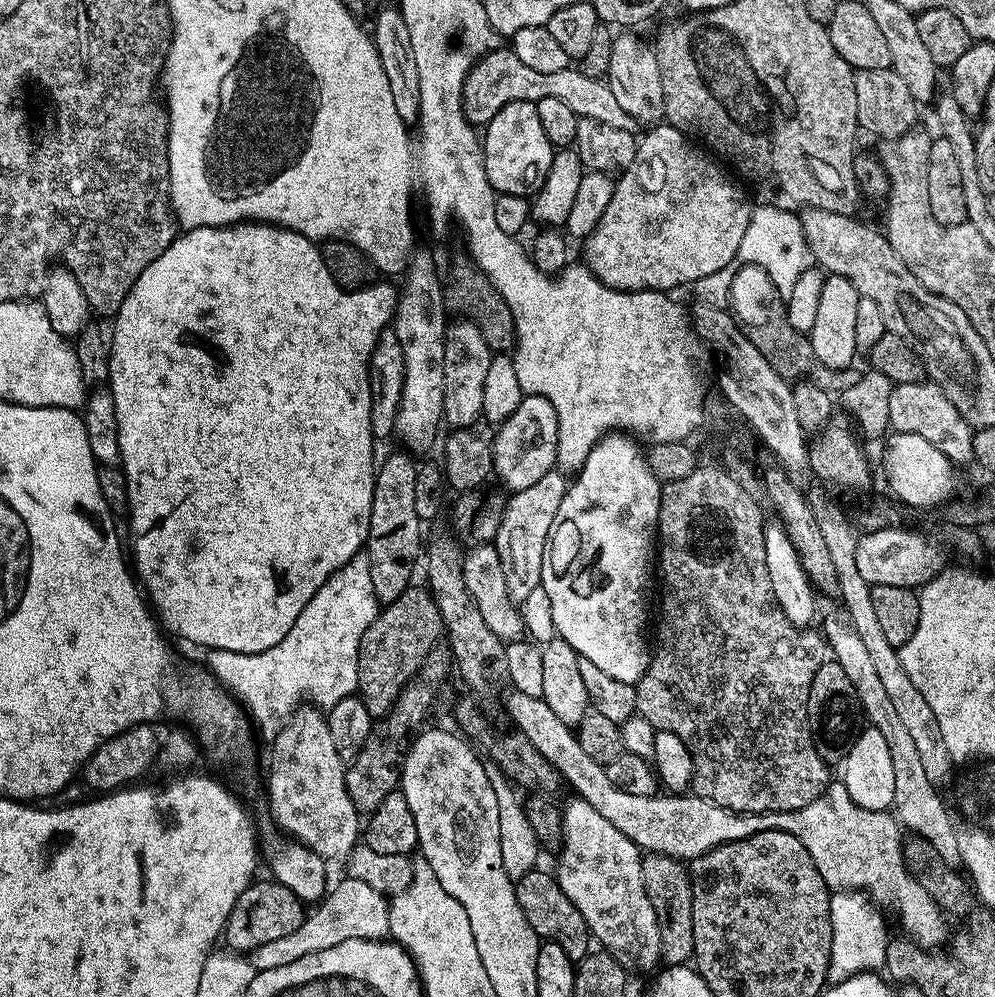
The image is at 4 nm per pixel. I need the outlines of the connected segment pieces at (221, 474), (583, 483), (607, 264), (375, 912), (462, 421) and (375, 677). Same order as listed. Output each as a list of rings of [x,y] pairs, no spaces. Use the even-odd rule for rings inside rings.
[[[245,222],[243,224],[229,224],[227,228],[190,228],[181,231],[170,247],[162,250],[162,254],[158,254],[158,258],[154,258],[154,262],[150,262],[150,266],[146,266],[146,270],[142,270],[138,282],[134,282],[130,294],[126,294],[122,306],[114,317],[112,326],[114,342],[110,350],[110,374],[108,375],[107,387],[112,393],[114,410],[118,414],[119,467],[123,469],[125,482],[128,483],[126,521],[128,521],[128,532],[132,535],[130,560],[134,565],[135,575],[138,577],[159,623],[167,631],[169,628],[174,635],[181,636],[182,639],[189,640],[192,644],[197,644],[198,647],[204,648],[203,650],[217,648],[218,650],[234,650],[238,654],[258,654],[262,650],[270,650],[270,646],[278,646],[278,642],[282,642],[282,638],[286,638],[286,634],[290,634],[294,622],[298,622],[298,614],[302,614],[302,610],[306,610],[306,602],[310,602],[310,598],[314,598],[314,594],[318,594],[320,587],[343,564],[354,559],[365,547],[378,467],[376,452],[372,449],[374,437],[370,422],[370,414],[372,413],[372,374],[370,369],[374,346],[380,335],[393,323],[397,299],[397,285],[373,282],[363,288],[340,287],[339,282],[330,274],[330,270],[326,270],[326,262],[322,258],[317,241],[306,238],[300,232],[289,228],[281,228],[278,224]]]
[[[613,432],[603,436],[590,452],[590,458],[580,467],[578,475],[567,485],[567,492],[562,498],[562,504],[554,516],[553,525],[550,526],[548,536],[548,549],[544,552],[544,565],[542,566],[541,585],[550,594],[550,606],[554,606],[554,626],[557,636],[561,636],[568,645],[577,652],[583,660],[594,662],[602,674],[610,674],[623,684],[635,685],[644,677],[644,671],[648,669],[650,659],[650,636],[644,633],[644,623],[648,620],[648,612],[644,609],[644,591],[648,588],[648,563],[654,560],[654,541],[658,536],[660,523],[660,489],[662,482],[654,474],[654,470],[648,464],[648,458],[641,441],[631,434]]]
[[[661,122],[649,127],[645,132],[648,133],[645,134],[644,140],[642,136],[639,141],[635,162],[619,173],[618,179],[615,181],[610,206],[606,206],[606,214],[602,214],[602,222],[598,222],[598,226],[583,241],[584,257],[582,257],[582,260],[603,284],[611,288],[617,288],[619,292],[647,292],[651,290],[653,292],[667,293],[672,290],[668,288],[680,288],[683,284],[692,286],[696,280],[722,270],[731,262],[731,258],[737,252],[736,245],[742,242],[742,238],[746,238],[746,226],[750,226],[750,214],[754,204],[753,201],[748,201],[747,194],[715,164],[717,161],[707,151],[704,151],[705,153],[699,152],[695,148],[697,145],[672,124]]]
[[[343,879],[331,885],[324,899],[311,909],[310,914],[305,915],[298,930],[286,934],[286,938],[274,938],[274,942],[266,942],[251,952],[250,959],[257,972],[287,966],[289,962],[298,962],[298,958],[306,958],[306,954],[330,950],[330,946],[338,946],[347,940],[379,940],[389,935],[389,901],[386,897],[371,886],[366,886],[366,882]]]
[[[460,318],[455,322],[449,323],[444,333],[444,349],[446,358],[444,359],[444,419],[443,423],[449,429],[468,428],[477,423],[483,417],[483,394],[485,393],[486,374],[489,373],[490,364],[494,353],[486,338],[483,337],[482,330],[476,323],[469,319]]]
[[[411,586],[392,604],[385,604],[376,613],[376,621],[362,634],[362,642],[358,646],[358,695],[364,701],[366,710],[370,710],[373,718],[382,718],[394,706],[398,694],[417,675],[416,672],[432,655],[442,636],[442,625],[438,606],[434,602],[427,587]]]

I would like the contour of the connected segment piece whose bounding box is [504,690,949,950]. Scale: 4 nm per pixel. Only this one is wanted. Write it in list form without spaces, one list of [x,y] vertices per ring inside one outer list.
[[[508,690],[504,696],[504,708],[508,716],[513,720],[515,731],[520,732],[538,750],[544,758],[560,773],[560,779],[565,785],[570,784],[575,795],[579,799],[590,802],[606,822],[618,826],[630,842],[634,842],[645,853],[657,852],[673,856],[676,860],[691,862],[706,854],[711,848],[717,848],[729,842],[738,842],[742,838],[750,838],[759,832],[765,832],[773,828],[794,834],[802,846],[806,846],[806,854],[814,858],[814,866],[818,866],[818,874],[826,882],[830,890],[841,892],[862,892],[869,897],[873,904],[881,909],[889,908],[900,919],[900,928],[905,937],[914,944],[919,944],[925,950],[936,950],[944,939],[947,941],[948,928],[944,925],[942,910],[937,901],[912,877],[910,869],[904,865],[904,836],[900,827],[900,821],[891,811],[875,812],[863,809],[848,797],[846,786],[843,782],[829,783],[824,790],[824,795],[814,802],[802,806],[793,812],[762,812],[759,814],[741,814],[731,812],[728,808],[718,806],[714,802],[704,799],[695,794],[657,794],[655,796],[639,796],[638,794],[626,794],[608,776],[608,768],[603,764],[594,762],[586,750],[578,742],[573,725],[562,722],[550,706],[546,706],[543,696],[530,697],[515,690]]]

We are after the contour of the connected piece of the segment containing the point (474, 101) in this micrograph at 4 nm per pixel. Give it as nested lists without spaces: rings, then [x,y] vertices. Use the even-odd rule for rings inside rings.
[[[493,50],[482,59],[477,60],[468,72],[464,83],[464,113],[474,126],[487,126],[490,118],[502,110],[510,102],[526,102],[542,98],[562,98],[576,116],[594,118],[598,122],[607,122],[610,126],[618,126],[630,133],[637,131],[638,125],[626,110],[614,98],[614,90],[598,78],[586,78],[579,67],[569,66],[558,70],[558,74],[538,74],[538,70],[530,70],[511,50]]]

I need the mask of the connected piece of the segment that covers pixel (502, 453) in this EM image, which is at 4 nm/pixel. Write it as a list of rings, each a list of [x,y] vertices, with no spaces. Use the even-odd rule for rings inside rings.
[[[524,396],[521,404],[496,428],[494,472],[513,493],[533,486],[548,471],[556,468],[558,414],[541,396]]]

